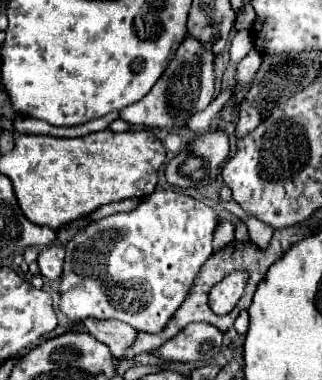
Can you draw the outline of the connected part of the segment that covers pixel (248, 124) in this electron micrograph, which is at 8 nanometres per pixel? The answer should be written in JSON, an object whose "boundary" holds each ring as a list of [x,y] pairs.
{"boundary":[[[240,102],[240,110],[238,110],[238,122],[236,122],[236,136],[244,136],[250,130],[254,130],[260,124],[260,110],[250,104],[250,102]]]}

